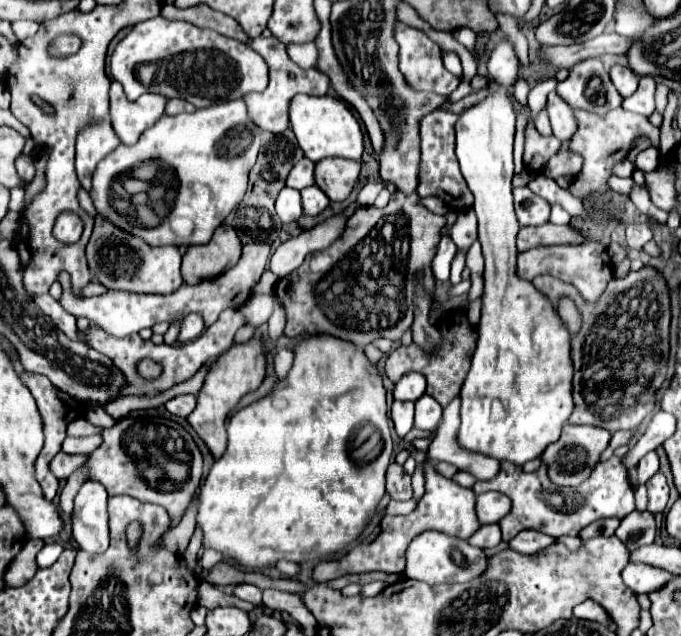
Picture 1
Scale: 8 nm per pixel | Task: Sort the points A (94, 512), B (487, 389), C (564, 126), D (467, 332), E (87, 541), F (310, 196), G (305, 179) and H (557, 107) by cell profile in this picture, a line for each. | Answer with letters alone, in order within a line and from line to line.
A E
B
C H
D
F
G

